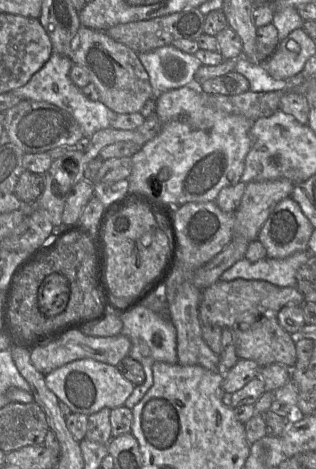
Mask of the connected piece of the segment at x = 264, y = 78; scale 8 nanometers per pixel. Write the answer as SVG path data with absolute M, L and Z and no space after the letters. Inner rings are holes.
M241 56L235 60L236 72L245 76L249 83L249 91L269 92L293 89L296 84L289 83L285 80L274 79L266 70L265 65L256 63Z

